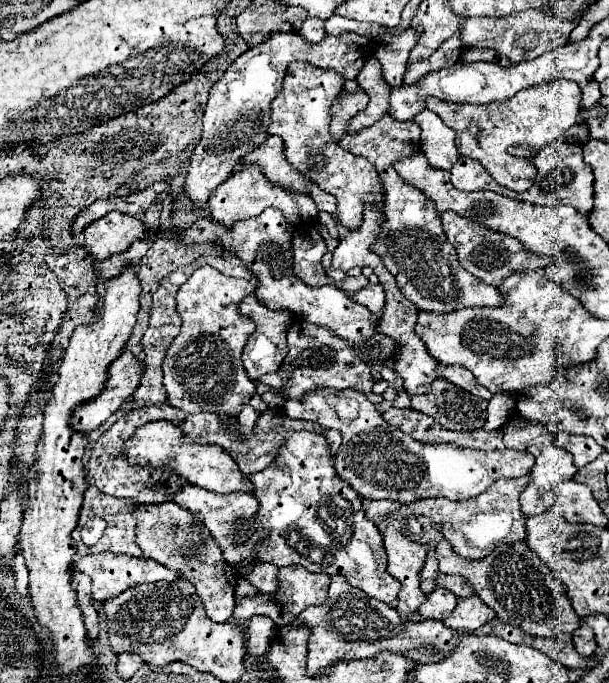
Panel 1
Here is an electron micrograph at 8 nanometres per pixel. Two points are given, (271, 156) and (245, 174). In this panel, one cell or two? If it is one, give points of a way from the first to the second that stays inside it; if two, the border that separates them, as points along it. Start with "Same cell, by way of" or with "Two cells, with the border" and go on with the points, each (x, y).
Two cells, with the border (241, 164), (256, 164), (261, 167), (269, 182), (309, 195), (314, 200), (319, 211)

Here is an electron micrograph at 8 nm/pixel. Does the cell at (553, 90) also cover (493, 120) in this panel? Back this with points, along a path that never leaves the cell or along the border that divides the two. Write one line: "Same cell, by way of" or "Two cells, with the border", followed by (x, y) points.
Same cell, by way of (540, 100), (512, 116)

